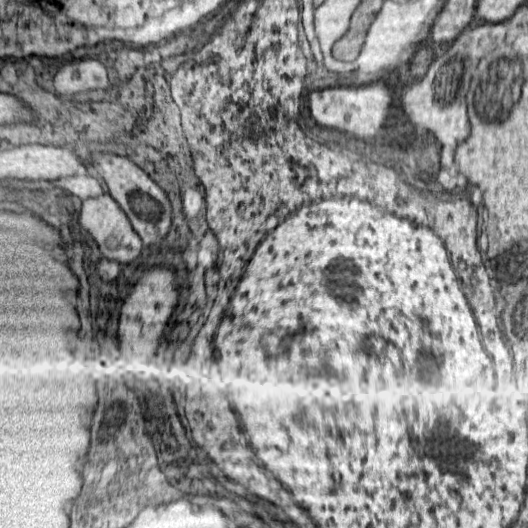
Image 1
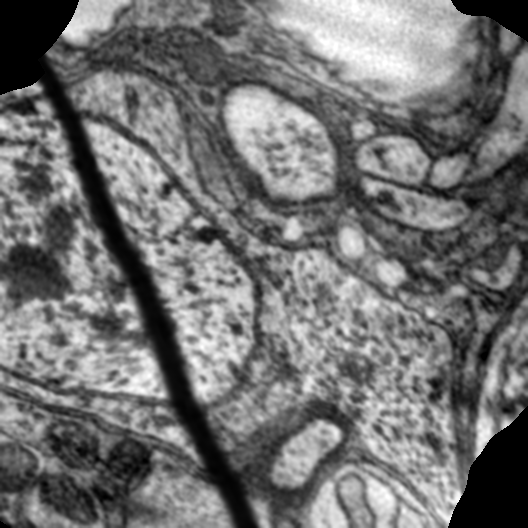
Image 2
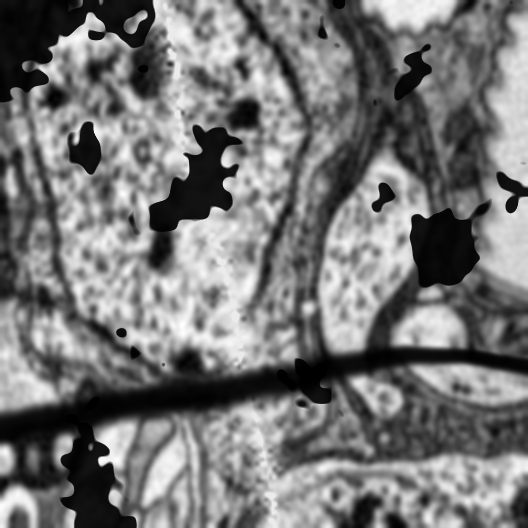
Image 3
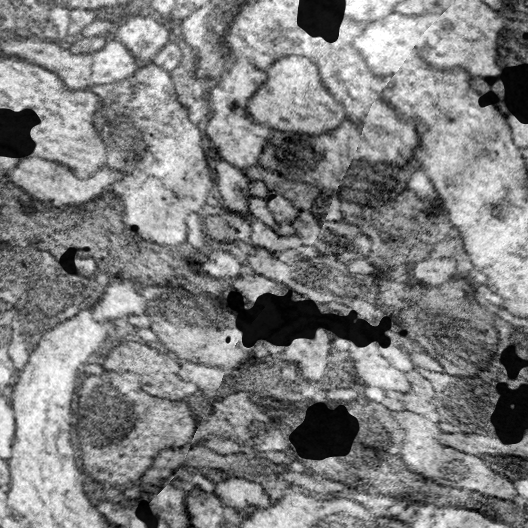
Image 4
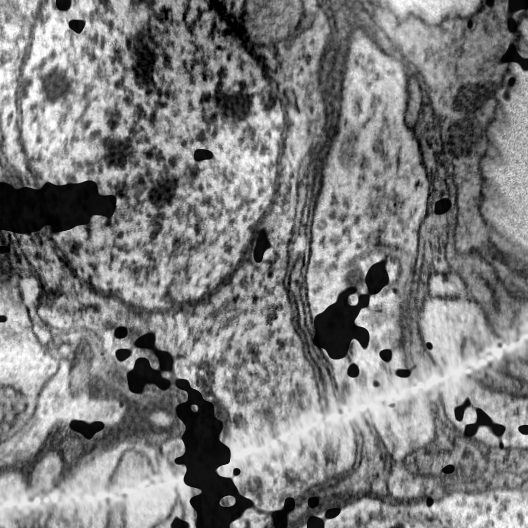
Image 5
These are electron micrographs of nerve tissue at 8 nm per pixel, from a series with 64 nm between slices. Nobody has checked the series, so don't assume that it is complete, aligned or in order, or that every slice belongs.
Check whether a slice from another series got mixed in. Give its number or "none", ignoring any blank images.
4

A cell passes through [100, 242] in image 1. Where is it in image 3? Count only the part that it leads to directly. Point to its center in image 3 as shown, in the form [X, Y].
[433, 336]

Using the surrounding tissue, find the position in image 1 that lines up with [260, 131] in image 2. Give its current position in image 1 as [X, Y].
[144, 340]

